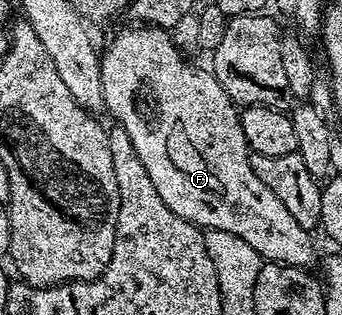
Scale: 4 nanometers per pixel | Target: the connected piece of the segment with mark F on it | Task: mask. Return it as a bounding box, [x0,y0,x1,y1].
[100,27,316,266]

